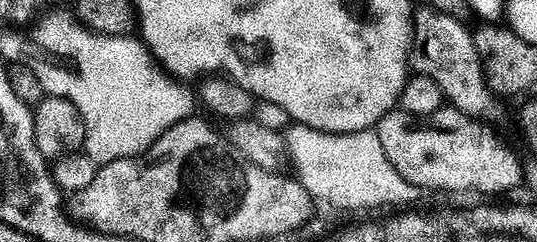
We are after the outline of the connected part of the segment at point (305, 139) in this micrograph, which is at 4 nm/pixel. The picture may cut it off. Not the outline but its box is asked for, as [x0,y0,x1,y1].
[282,124,418,209]

